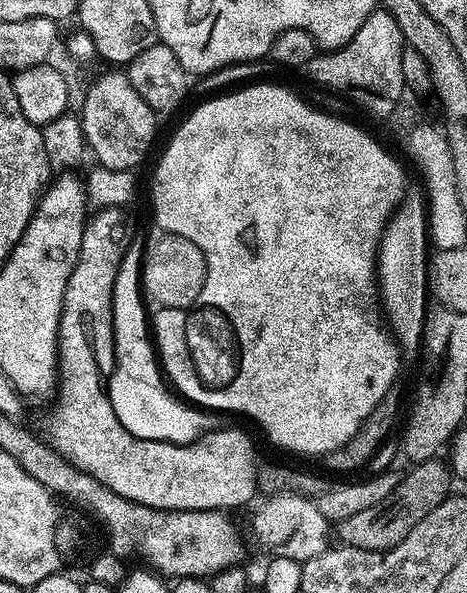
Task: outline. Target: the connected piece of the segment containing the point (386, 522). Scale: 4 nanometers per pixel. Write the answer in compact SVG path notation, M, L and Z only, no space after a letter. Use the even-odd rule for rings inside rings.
M432 459L414 464L400 478L397 487L383 500L376 512L370 508L340 522L339 526L343 529L341 537L347 537L347 543L355 541L357 550L383 552L392 549L401 539L407 537L417 522L444 499L450 490L449 479L451 480L450 470L444 462L441 464L440 460Z

